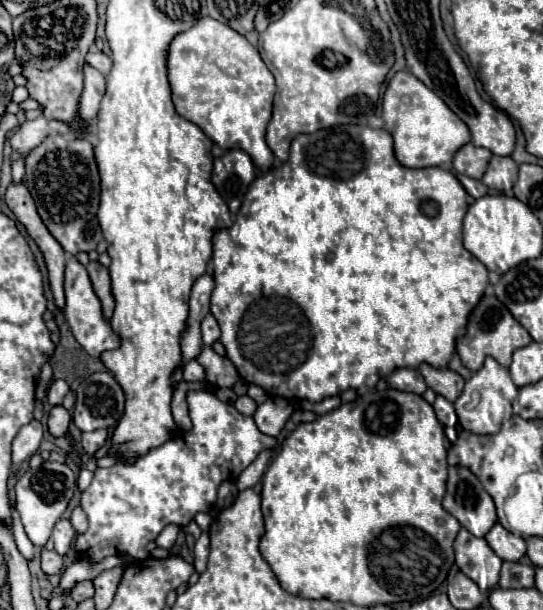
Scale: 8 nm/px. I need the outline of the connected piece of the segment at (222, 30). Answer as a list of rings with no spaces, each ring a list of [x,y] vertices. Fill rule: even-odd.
[[[203,17],[195,27],[173,39],[167,71],[179,115],[199,125],[223,151],[245,151],[261,171],[273,167],[275,155],[265,143],[265,129],[273,111],[275,79],[259,51],[243,35],[225,23]]]

